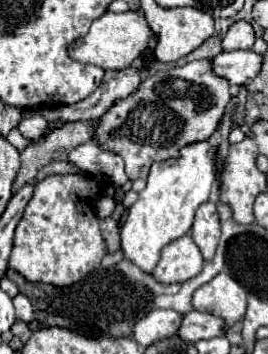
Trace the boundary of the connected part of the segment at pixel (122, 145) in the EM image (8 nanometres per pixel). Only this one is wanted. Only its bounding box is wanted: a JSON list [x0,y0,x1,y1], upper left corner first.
[95,59,231,179]

